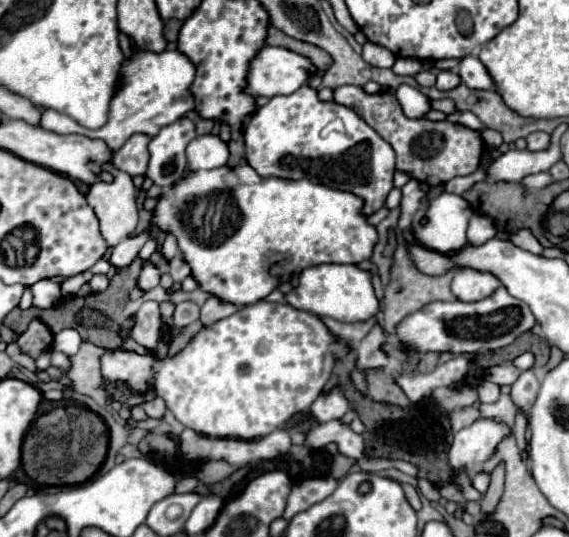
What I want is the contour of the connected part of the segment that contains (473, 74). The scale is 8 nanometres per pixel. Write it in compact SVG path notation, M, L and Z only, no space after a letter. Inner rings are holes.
M467 55L461 59L461 65L457 69L461 81L469 87L469 89L479 89L479 91L487 91L493 89L493 79L489 75L489 71L485 69L485 65L475 57L475 55Z

